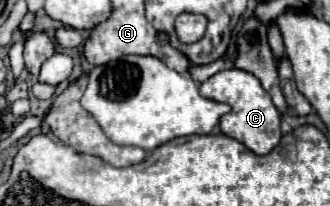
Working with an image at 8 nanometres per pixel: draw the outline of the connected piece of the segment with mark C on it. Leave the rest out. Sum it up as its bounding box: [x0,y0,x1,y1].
[201,67,281,155]

